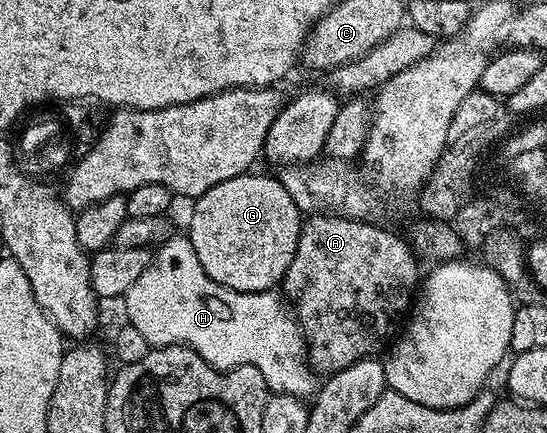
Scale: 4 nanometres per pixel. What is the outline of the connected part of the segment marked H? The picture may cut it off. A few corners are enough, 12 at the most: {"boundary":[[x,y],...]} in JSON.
{"boundary":[[171,234],[124,296],[151,348],[252,365],[306,401],[320,379],[291,304],[208,277]]}

